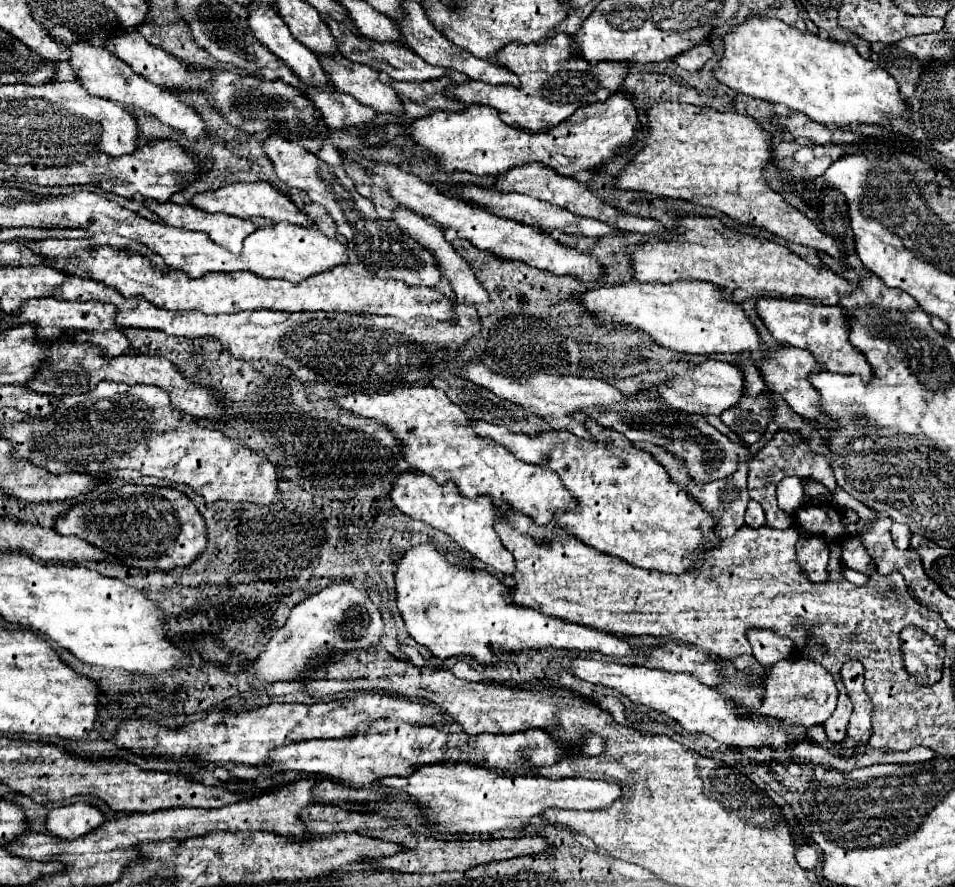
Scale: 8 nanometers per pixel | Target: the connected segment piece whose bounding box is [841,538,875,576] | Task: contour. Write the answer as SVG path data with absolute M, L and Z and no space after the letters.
M851 538L851 540L847 540L847 544L843 544L841 558L847 560L849 568L863 572L867 576L871 570L875 570L875 562L871 560L871 556L867 556L867 550L861 546L861 542L857 538Z

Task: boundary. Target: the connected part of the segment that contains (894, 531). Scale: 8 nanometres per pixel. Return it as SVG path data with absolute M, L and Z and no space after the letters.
M893 524L893 526L891 526L891 536L893 536L893 540L895 540L895 546L897 546L897 548L901 548L901 550L909 548L911 532L909 532L907 524Z

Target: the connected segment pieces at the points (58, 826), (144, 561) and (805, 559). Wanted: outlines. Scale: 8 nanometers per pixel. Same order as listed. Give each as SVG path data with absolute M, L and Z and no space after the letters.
M75 802L53 808L47 816L47 830L53 836L73 840L95 830L105 820L105 814L97 806L91 806L87 802Z
M125 484L117 490L107 490L103 494L95 494L93 498L79 502L67 514L57 518L55 520L55 530L63 536L75 534L81 540L113 554L125 566L133 566L133 568L141 568L141 570L171 570L175 566L187 566L207 546L205 520L197 512L191 498L187 494L183 494L181 490L161 488L161 486L131 486L131 484Z
M801 536L797 542L797 556L801 568L811 576L811 580L827 578L827 560L829 560L827 544L819 542L813 536Z

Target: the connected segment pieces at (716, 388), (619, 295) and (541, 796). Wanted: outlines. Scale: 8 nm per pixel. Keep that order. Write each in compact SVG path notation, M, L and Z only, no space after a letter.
M707 360L687 370L685 374L671 378L667 384L653 386L653 390L671 408L691 412L691 414L701 414L701 416L709 416L709 414L721 416L727 408L735 406L745 396L745 376L743 376L743 370L735 364Z
M679 280L675 284L647 284L631 282L609 286L581 294L579 298L589 312L595 312L603 324L625 324L647 332L657 344L685 352L685 354L713 354L713 352L755 352L763 350L761 336L751 320L745 316L741 304L725 298L723 288L699 280Z
M425 764L415 774L407 778L407 786L403 788L409 796L417 798L423 808L429 808L429 822L443 824L439 832L455 834L455 832L467 832L467 834L493 834L497 830L509 828L509 826L525 826L531 822L531 818L543 814L549 808L563 808L563 810L603 810L609 808L615 800L621 798L621 788L615 782L601 782L601 780L587 780L587 778L545 778L545 776L499 776L491 774L483 768L471 768L469 764Z

